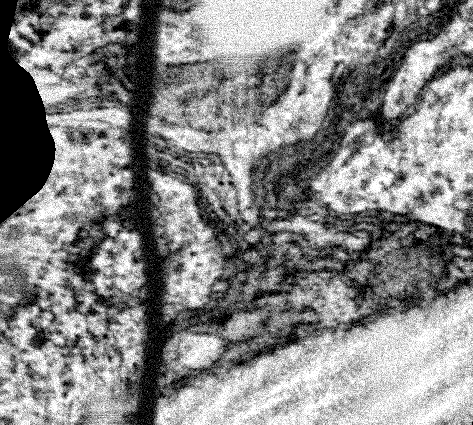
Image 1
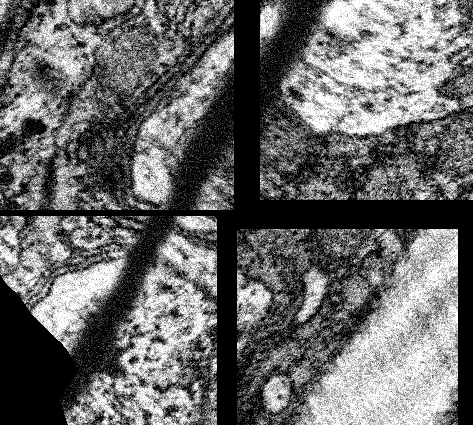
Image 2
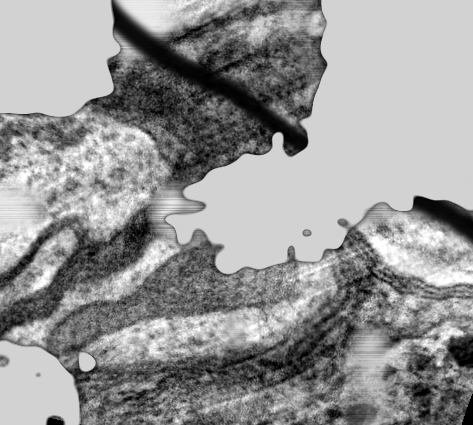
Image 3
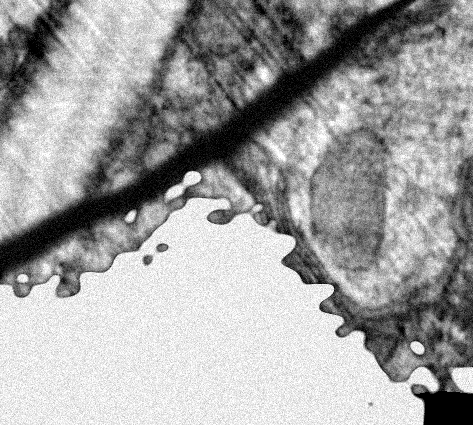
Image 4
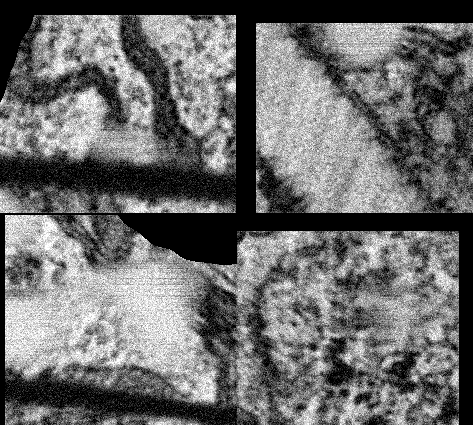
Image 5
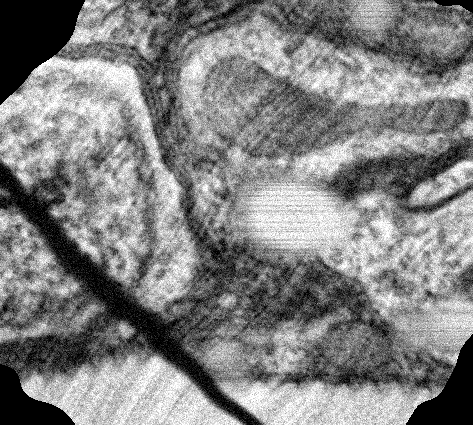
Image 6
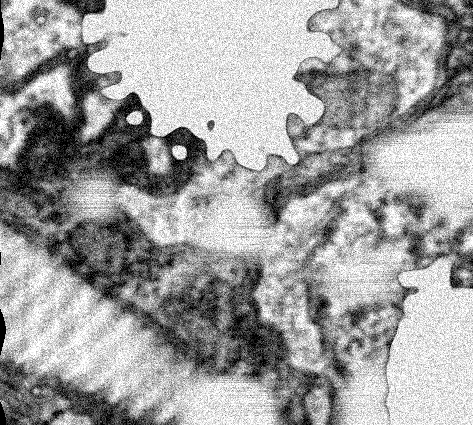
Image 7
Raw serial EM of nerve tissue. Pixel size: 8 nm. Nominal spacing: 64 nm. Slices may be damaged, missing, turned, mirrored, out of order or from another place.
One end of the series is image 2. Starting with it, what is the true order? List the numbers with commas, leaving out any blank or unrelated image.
2, 3, 6, 1, 4, 5, 7

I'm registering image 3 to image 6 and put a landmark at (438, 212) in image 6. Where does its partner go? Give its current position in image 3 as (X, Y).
(46, 221)

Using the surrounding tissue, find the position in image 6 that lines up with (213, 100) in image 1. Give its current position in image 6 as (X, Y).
(247, 115)

